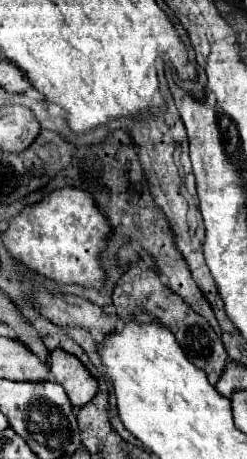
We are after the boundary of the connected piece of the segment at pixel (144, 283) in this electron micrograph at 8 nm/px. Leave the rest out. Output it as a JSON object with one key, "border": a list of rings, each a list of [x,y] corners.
{"border":[[[131,265],[129,271],[125,273],[123,281],[119,281],[113,291],[113,305],[115,305],[115,311],[121,321],[159,323],[159,325],[167,327],[175,335],[181,349],[185,351],[187,359],[207,373],[211,385],[217,383],[219,375],[223,373],[223,367],[229,361],[221,339],[199,313],[191,311],[191,307],[179,295],[175,295],[167,285],[163,285],[161,277],[153,269],[141,271],[139,265]]]}

